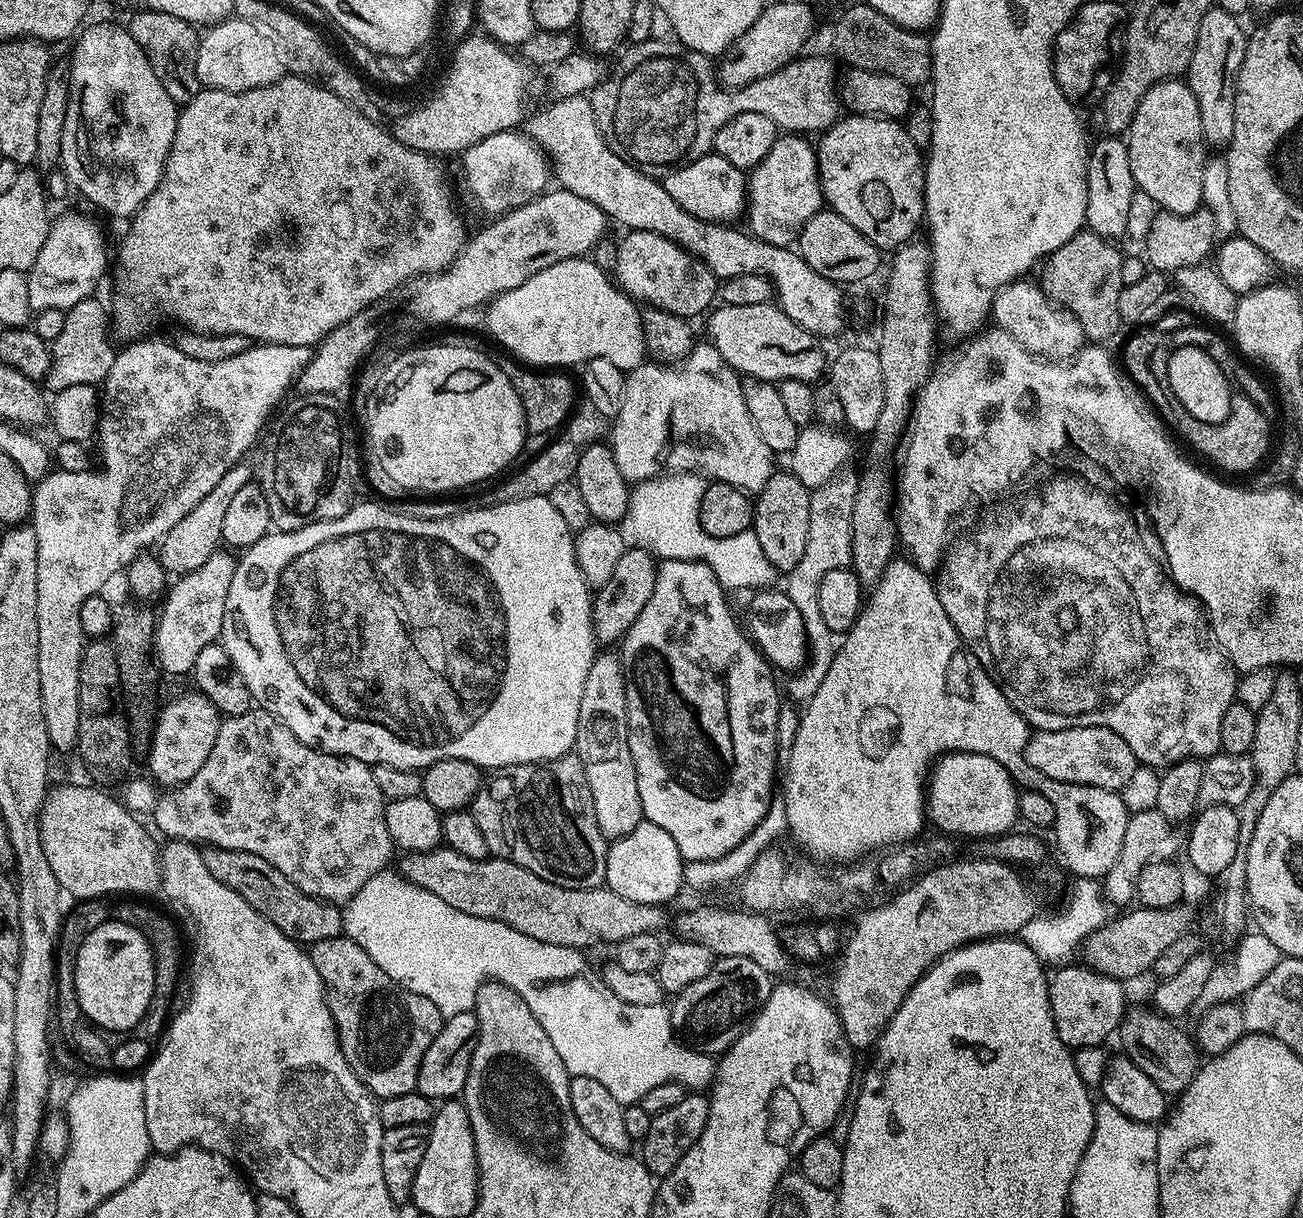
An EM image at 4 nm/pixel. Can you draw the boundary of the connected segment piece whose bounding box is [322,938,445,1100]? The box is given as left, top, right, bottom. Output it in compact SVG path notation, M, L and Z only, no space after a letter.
M337 938L335 940L325 940L322 944L330 952L330 968L332 970L332 980L336 987L344 992L344 996L352 1007L356 1008L352 1014L355 1020L360 1023L355 1026L357 1033L357 1043L363 1047L368 1043L368 1034L372 1036L372 1050L374 1050L374 1060L378 1066L384 1068L380 1074L380 1084L388 1084L394 1088L394 1092L383 1092L381 1099L392 1099L401 1096L407 1092L417 1091L420 1078L420 1065L424 1061L424 1056L436 1037L444 1026L444 1013L432 999L418 994L416 991L405 987L399 981L396 981L391 974L387 973L382 967L381 962L373 957L372 953L363 945L350 938Z

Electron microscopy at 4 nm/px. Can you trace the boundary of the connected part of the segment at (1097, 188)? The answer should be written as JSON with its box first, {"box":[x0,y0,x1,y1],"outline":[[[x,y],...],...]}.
{"box":[1087,134,1138,241],"outline":[[[1108,134],[1103,137],[1105,140],[1095,141],[1091,149],[1091,163],[1088,165],[1088,219],[1087,227],[1103,236],[1105,240],[1115,241],[1115,236],[1120,236],[1124,231],[1129,231],[1132,223],[1132,201],[1138,191],[1136,179],[1132,173],[1130,158],[1128,157],[1127,143],[1119,135]]]}

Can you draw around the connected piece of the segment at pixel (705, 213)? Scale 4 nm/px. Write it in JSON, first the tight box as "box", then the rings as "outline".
{"box":[666,154,748,222],"outline":[[[709,154],[681,168],[667,173],[666,187],[671,196],[686,209],[691,216],[713,222],[732,222],[744,208],[744,191],[748,188],[745,169],[732,164],[726,157]]]}

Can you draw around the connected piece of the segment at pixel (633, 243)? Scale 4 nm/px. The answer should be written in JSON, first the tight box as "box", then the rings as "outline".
{"box":[615,230,718,318],"outline":[[[632,230],[616,248],[615,283],[625,296],[653,308],[663,308],[676,316],[693,318],[699,312],[707,313],[708,303],[716,296],[718,277],[708,269],[703,260],[697,259],[673,240],[667,240],[656,232]]]}

